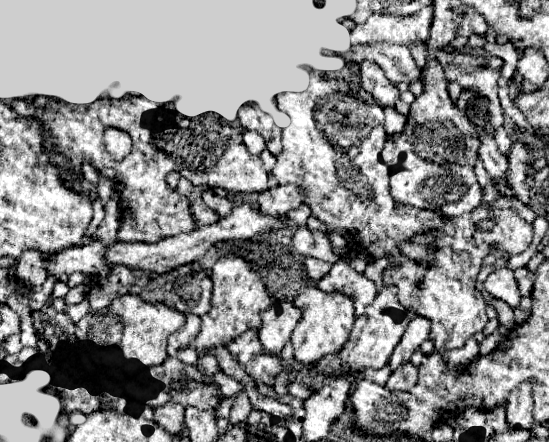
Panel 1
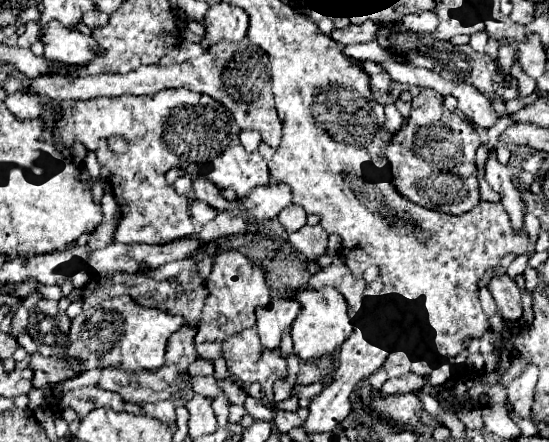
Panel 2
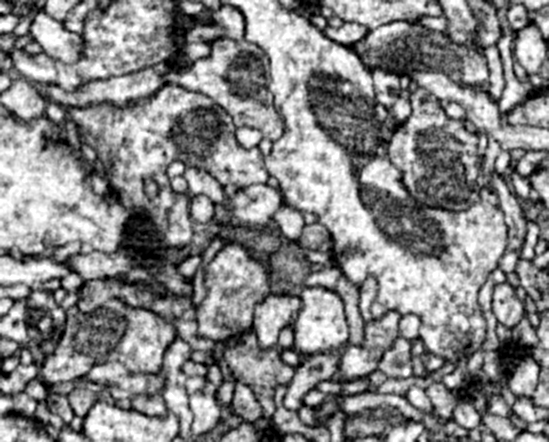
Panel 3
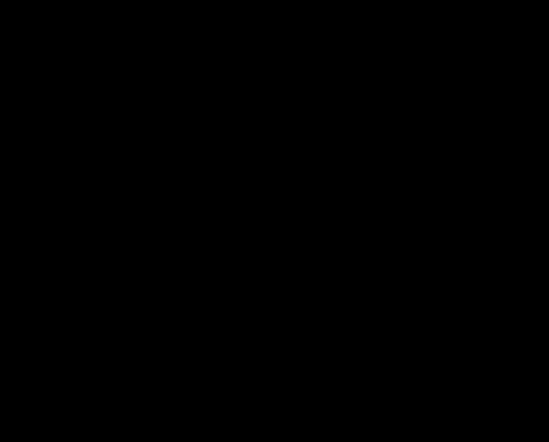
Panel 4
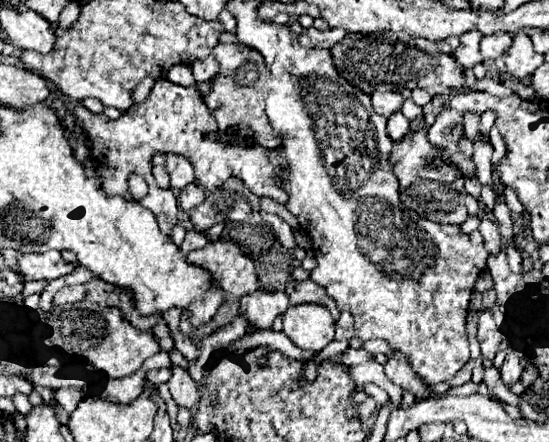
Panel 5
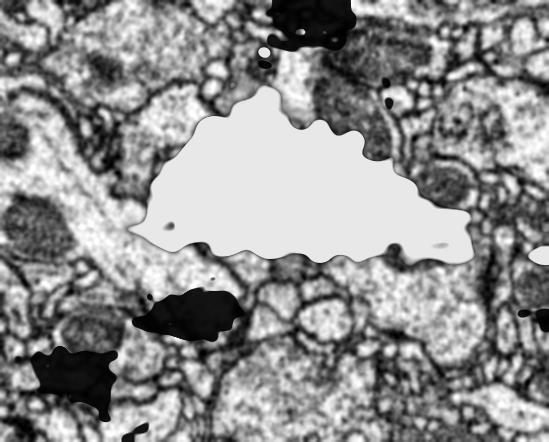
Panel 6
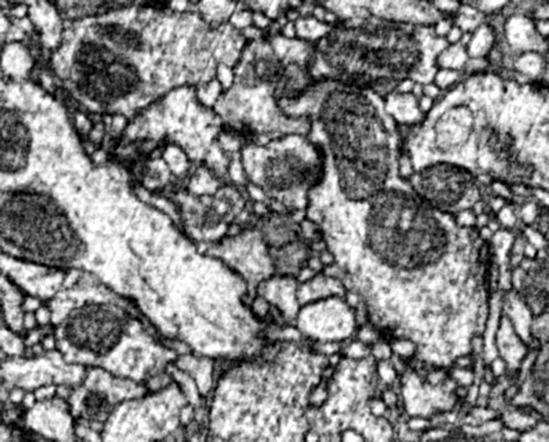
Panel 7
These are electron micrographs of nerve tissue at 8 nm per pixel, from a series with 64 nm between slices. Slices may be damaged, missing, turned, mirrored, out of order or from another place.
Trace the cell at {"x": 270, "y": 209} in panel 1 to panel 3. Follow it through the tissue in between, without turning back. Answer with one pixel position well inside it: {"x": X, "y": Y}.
{"x": 257, "y": 203}

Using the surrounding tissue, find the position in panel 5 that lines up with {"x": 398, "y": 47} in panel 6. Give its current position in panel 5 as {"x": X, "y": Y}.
{"x": 393, "y": 57}

